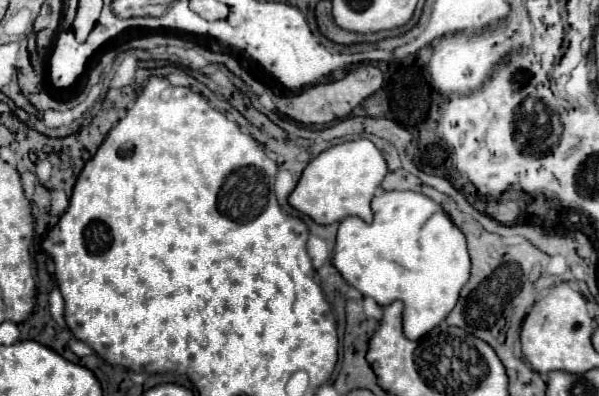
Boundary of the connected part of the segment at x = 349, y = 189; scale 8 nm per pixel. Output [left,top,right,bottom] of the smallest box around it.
[289,139,387,225]

